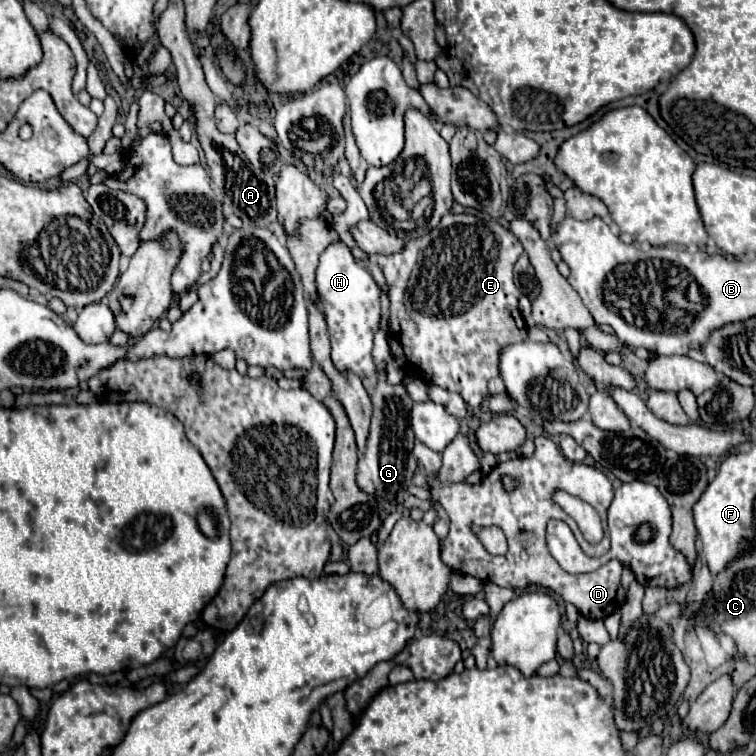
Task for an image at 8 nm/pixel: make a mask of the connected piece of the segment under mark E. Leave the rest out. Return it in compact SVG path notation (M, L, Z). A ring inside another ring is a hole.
M448 212L432 232L428 232L422 238L410 240L400 252L392 254L392 256L388 256L388 254L368 254L370 262L374 262L384 272L384 278L386 278L386 284L388 284L388 300L390 300L388 342L390 342L390 350L392 350L392 356L396 358L396 362L402 368L410 368L410 376L414 376L414 378L420 378L420 380L424 380L428 384L436 384L440 388L458 392L464 398L464 402L470 408L476 410L480 406L480 402L490 394L488 392L488 380L496 378L500 374L500 348L506 348L508 344L516 344L516 342L524 342L526 340L526 322L524 322L522 314L518 312L520 292L518 292L518 288L512 282L512 266L516 264L520 254L522 254L520 240L510 230L502 228L496 220L492 220L488 224L488 222L480 220L478 216L452 214L452 212Z

